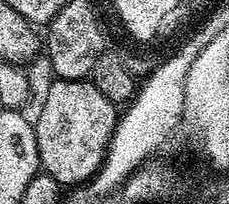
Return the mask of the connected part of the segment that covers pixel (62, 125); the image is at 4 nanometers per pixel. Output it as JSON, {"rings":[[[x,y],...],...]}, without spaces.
{"rings":[[[89,79],[53,81],[35,118],[40,170],[61,185],[80,185],[92,179],[105,161],[118,118],[118,108]]]}

